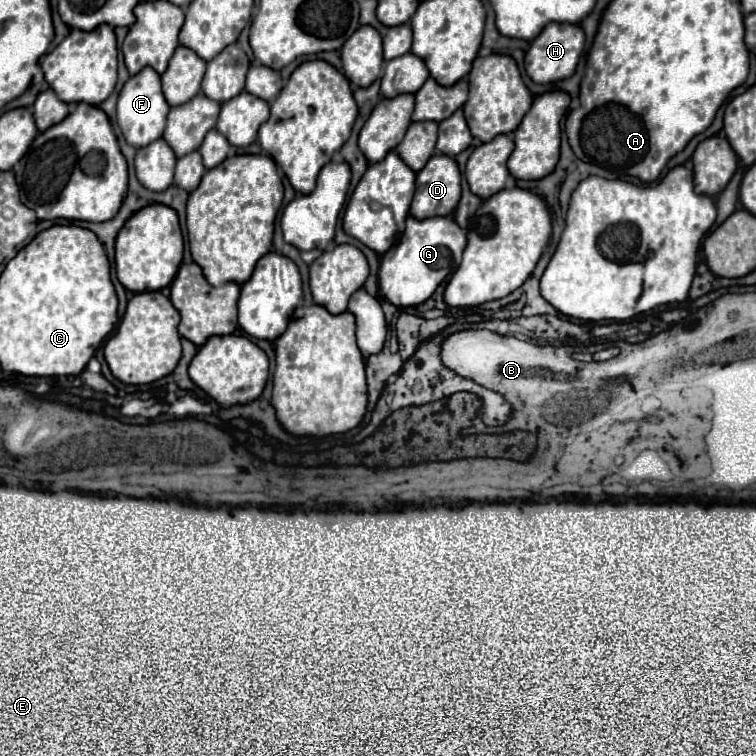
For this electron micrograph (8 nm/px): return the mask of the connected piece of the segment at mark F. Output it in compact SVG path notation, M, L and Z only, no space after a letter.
M144 67L140 73L132 75L124 83L124 87L118 95L118 125L120 125L126 141L134 147L146 147L154 139L162 137L168 111L170 111L170 105L162 95L160 75L152 67Z

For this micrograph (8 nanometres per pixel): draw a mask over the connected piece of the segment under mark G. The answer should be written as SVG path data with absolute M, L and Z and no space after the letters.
M410 215L406 219L406 231L402 233L400 243L382 255L378 273L380 293L396 307L424 303L436 291L436 287L458 269L466 241L466 233L452 217L416 219Z

